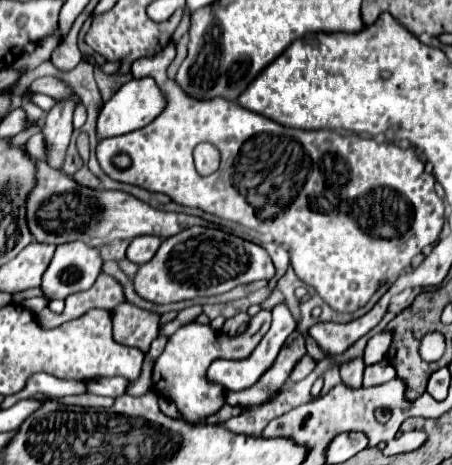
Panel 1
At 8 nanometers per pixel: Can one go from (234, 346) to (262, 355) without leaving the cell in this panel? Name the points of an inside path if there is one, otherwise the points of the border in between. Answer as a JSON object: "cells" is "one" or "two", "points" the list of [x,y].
{"cells":"two","points":[[206,374],[211,364],[216,360],[244,360],[252,355],[253,350],[260,344],[263,336],[271,328],[272,317]]}

